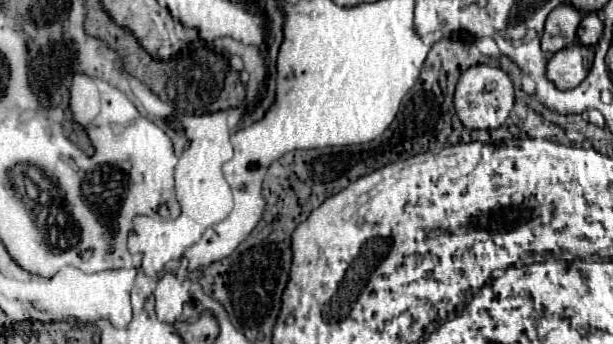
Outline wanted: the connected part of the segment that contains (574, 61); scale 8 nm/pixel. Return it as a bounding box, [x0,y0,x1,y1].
[545,45,593,91]

